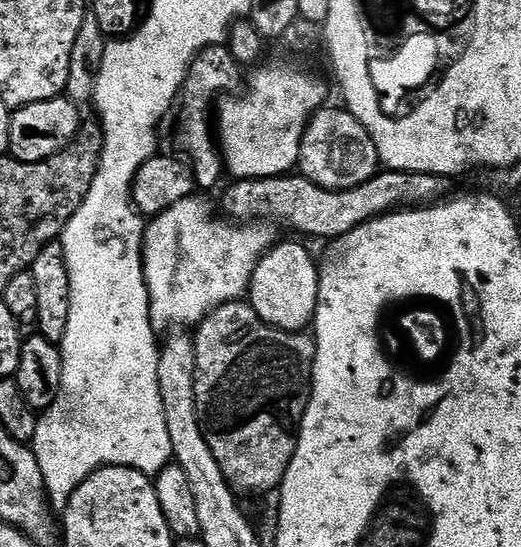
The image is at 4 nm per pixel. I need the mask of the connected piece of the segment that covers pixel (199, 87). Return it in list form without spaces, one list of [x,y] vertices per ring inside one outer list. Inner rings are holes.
[[[230,46],[206,47],[192,61],[189,73],[183,82],[182,92],[177,100],[177,115],[179,111],[179,143],[187,150],[185,159],[192,173],[195,174],[195,186],[200,192],[213,190],[218,185],[219,178],[225,175],[225,164],[220,152],[216,150],[213,143],[213,148],[211,148],[210,141],[206,139],[207,127],[203,124],[203,114],[210,109],[211,102],[213,102],[213,107],[213,104],[220,97],[230,96],[232,93],[240,90],[241,79],[239,83],[239,71],[241,71],[241,65],[233,57]]]

